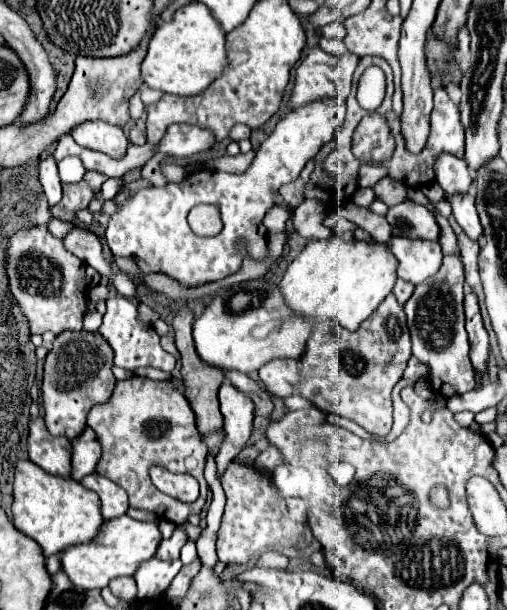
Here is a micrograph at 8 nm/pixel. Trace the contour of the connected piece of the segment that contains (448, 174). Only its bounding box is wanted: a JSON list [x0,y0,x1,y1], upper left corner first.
[435,154,473,198]

